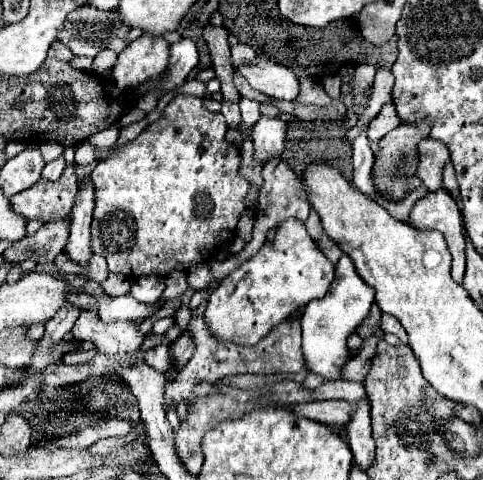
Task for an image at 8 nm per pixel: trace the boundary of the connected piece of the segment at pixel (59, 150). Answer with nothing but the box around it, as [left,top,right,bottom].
[40,142,63,160]

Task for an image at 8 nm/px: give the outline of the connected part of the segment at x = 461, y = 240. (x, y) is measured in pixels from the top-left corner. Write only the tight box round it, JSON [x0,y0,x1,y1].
[409,190,465,284]

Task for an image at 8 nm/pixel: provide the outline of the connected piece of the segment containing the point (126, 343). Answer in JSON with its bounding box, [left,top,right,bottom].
[71,312,143,358]

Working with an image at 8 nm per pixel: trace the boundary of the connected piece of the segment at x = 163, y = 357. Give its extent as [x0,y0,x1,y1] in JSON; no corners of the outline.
[143,346,171,372]

